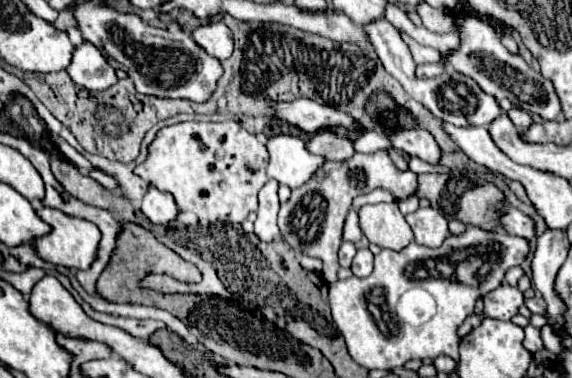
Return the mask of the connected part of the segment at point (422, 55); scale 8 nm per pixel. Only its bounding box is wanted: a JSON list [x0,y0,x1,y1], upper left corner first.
[401,33,439,65]

